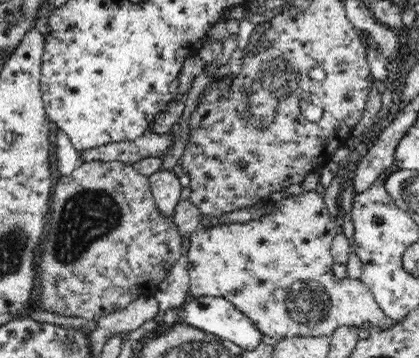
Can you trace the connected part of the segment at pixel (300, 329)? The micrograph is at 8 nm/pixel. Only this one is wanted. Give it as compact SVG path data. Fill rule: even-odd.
M307 188L304 189L304 193L299 196L288 196L284 200L274 203L273 209L270 214L265 214L262 217L252 219L252 221L246 221L244 223L229 223L212 225L209 227L201 228L192 234L190 238L189 252L188 252L188 271L189 271L189 292L193 296L220 296L230 301L230 303L236 306L242 313L246 314L256 328L260 330L266 337L274 337L277 340L282 340L286 337L296 337L302 335L304 337L320 337L330 336L334 333L334 329L338 329L342 326L362 326L362 327L380 327L389 328L396 323L395 319L390 319L376 303L373 293L366 287L366 284L362 283L359 279L343 278L337 279L334 276L332 265L334 265L334 256L331 254L331 245L333 243L334 236L337 234L336 220L330 215L328 207L324 202L324 199L318 192Z

